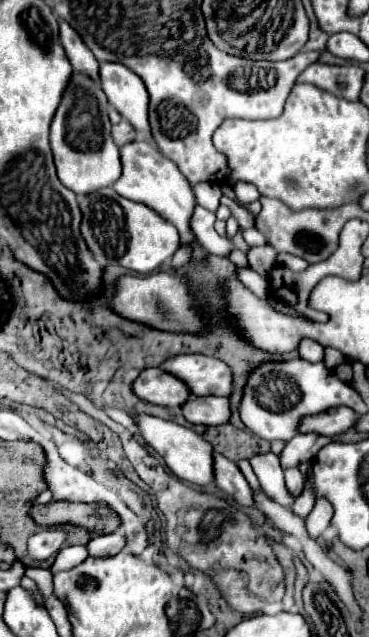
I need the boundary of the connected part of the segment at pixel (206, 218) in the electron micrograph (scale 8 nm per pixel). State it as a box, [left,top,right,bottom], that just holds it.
[190,206,234,256]

